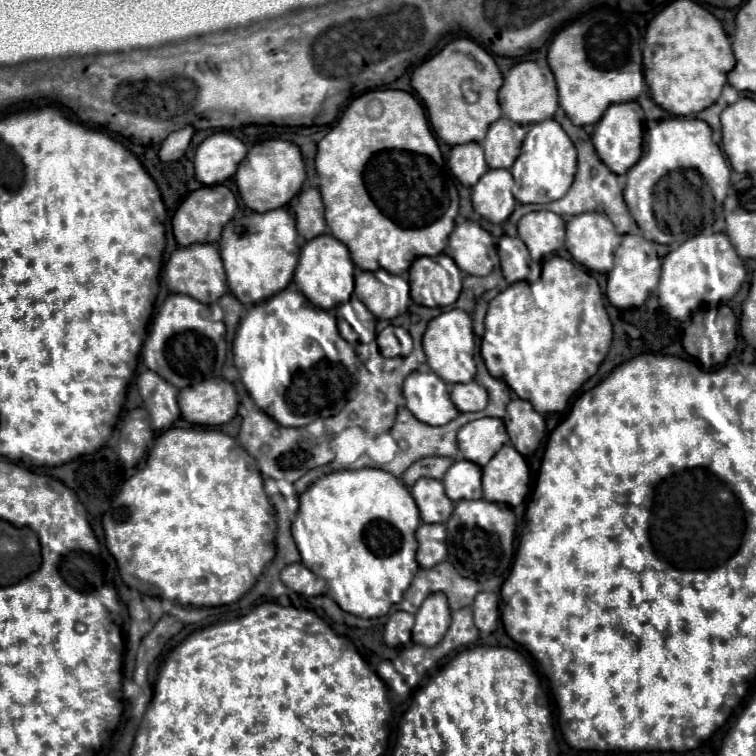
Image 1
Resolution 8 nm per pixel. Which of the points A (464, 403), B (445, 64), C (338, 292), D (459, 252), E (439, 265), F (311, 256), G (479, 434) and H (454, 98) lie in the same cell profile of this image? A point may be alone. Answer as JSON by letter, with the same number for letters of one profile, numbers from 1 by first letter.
{"A":1,"B":2,"C":3,"D":4,"E":5,"F":3,"G":6,"H":2}

